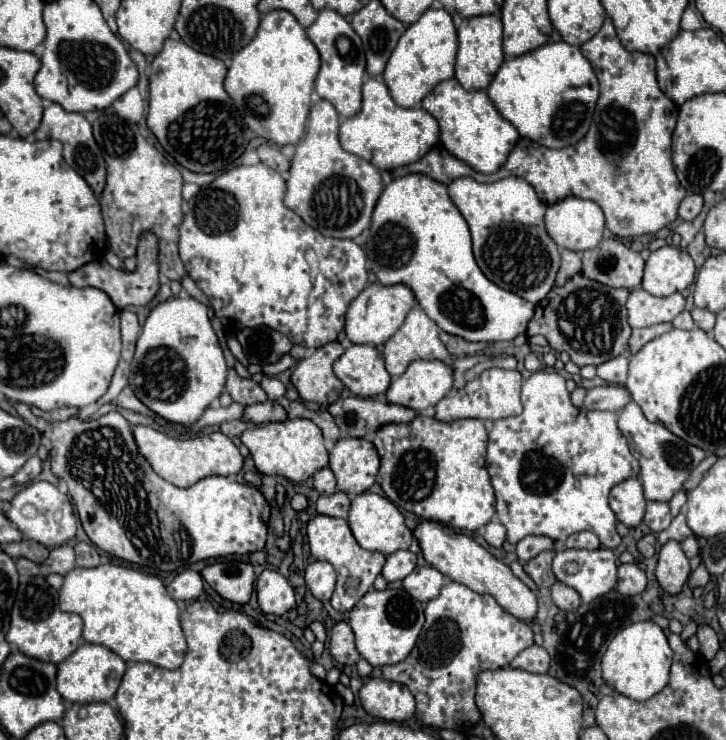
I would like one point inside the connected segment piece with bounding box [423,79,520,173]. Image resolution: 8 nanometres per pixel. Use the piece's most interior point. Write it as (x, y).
(471, 129)

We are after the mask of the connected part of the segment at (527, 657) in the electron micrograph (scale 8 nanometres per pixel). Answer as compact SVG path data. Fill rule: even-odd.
M531 645L511 662L511 667L529 671L529 673L547 673L549 669L549 653L539 647Z

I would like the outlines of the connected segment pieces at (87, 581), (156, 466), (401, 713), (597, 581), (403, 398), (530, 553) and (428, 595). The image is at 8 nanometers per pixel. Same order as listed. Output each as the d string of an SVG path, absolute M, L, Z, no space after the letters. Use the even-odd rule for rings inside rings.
M113 562L93 569L75 567L65 575L59 607L83 619L83 639L87 643L109 647L123 661L145 661L163 669L179 669L185 659L187 643L179 625L177 603L156 575Z
M133 425L131 427L139 453L147 459L153 471L163 477L165 481L173 483L175 487L191 487L203 477L209 475L235 475L243 467L243 457L235 443L223 433L211 433L195 439L173 439L161 431L155 431L147 425Z
M369 679L359 691L361 705L373 717L385 721L407 721L415 715L415 699L405 685L387 679Z
M599 547L595 551L589 551L589 549L561 549L553 559L553 573L555 573L557 581L573 587L581 595L583 603L589 603L597 597L603 597L617 583L615 555L607 547Z
M419 359L419 361L413 361L401 377L391 381L385 397L389 403L403 405L403 407L409 407L415 411L423 411L429 405L437 405L437 401L441 401L447 393L451 393L451 387L453 387L453 371L449 369L449 363Z
M529 535L525 539L521 539L517 543L517 555L519 555L519 561L521 563L527 563L531 561L533 557L537 557L541 551L545 549L553 549L553 541L549 537L535 537L535 535Z
M415 567L405 579L403 579L403 587L405 591L415 597L417 601L431 601L433 597L437 597L437 593L443 587L443 575L431 567Z

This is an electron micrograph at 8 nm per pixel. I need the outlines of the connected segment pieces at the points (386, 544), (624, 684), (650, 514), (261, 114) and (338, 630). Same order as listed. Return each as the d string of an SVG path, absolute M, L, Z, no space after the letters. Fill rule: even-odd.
M361 493L353 499L349 509L349 527L357 543L367 551L379 551L383 555L389 555L399 549L409 549L409 545L413 543L413 535L411 529L405 525L405 517L387 497L381 497L377 493Z
M651 621L631 623L629 627L621 629L615 635L615 639L609 643L609 647L603 655L603 663L601 663L603 679L617 693L621 693L629 699L635 699L635 701L645 701L667 685L671 657L673 657L673 651L659 625L655 625Z
M647 501L647 511L643 519L653 533L659 533L669 527L671 515L669 515L669 505L667 503L657 503L657 501Z
M271 11L263 15L253 41L233 57L224 87L249 129L281 147L297 143L305 131L317 71L319 53L299 21L289 11Z
M341 621L331 629L331 637L329 637L329 651L333 655L333 659L341 665L355 665L361 655L355 649L355 639L353 639L353 629Z

